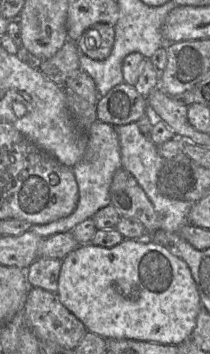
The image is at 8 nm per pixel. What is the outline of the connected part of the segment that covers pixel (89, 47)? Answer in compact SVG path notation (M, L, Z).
M97 23L87 28L76 41L79 51L93 60L106 59L114 44L114 26Z

